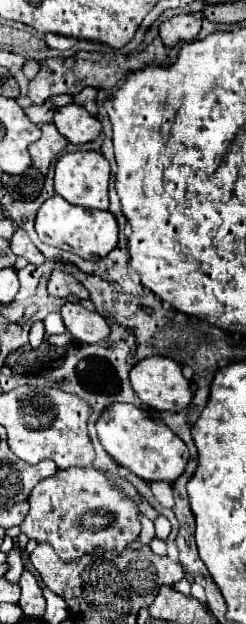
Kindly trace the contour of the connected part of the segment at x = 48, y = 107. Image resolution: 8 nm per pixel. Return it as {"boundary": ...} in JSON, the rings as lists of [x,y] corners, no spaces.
{"boundary":[[[54,96],[52,100],[46,100],[42,106],[36,106],[36,104],[28,106],[24,112],[26,112],[26,116],[28,116],[34,124],[44,124],[44,122],[52,122],[54,112],[56,112],[60,106],[66,106],[66,104],[70,104],[70,102],[72,102],[70,96]]]}

